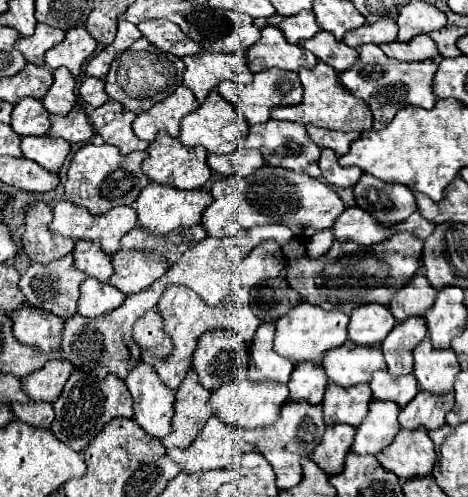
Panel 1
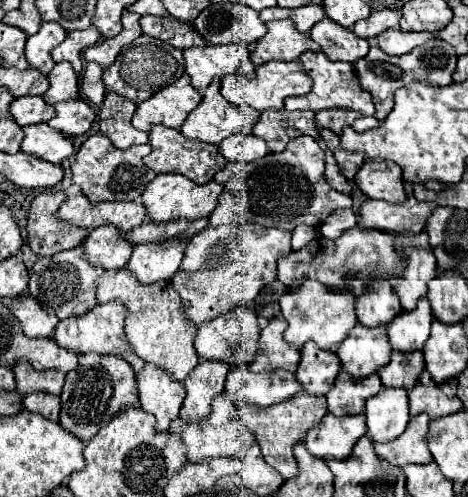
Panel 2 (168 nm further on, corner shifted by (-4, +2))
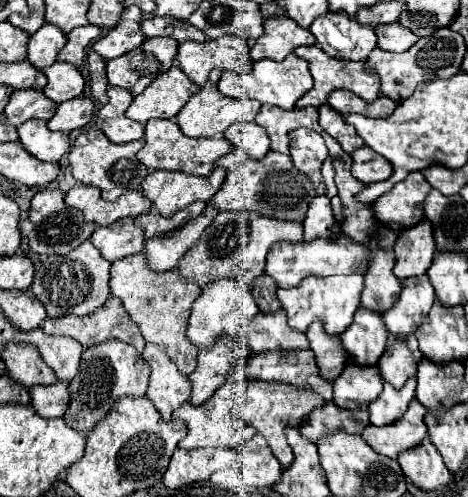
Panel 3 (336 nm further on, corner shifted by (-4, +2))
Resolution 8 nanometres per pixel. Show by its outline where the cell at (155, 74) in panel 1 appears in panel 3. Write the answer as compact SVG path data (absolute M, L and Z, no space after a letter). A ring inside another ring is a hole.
M147 38L135 50L107 62L107 80L111 86L125 88L139 96L151 80L167 72L177 60L177 42L173 38Z

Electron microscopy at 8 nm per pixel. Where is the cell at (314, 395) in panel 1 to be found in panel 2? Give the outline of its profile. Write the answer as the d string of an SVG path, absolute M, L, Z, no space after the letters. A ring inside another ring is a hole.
M307 342L301 350L303 358L297 366L297 380L307 394L327 394L341 370L337 354L321 350L315 342Z

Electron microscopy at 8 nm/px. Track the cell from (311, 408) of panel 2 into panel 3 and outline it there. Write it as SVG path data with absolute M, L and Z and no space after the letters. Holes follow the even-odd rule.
M251 382L245 394L245 400L239 408L233 410L235 418L243 420L245 424L253 426L261 436L267 438L267 444L271 446L271 452L275 454L275 458L279 460L279 464L283 468L291 466L293 462L293 452L291 446L287 444L285 438L285 428L299 428L303 424L303 418L307 418L307 414L311 414L311 410L323 406L323 398L319 398L313 392L307 390L299 390L291 384L279 384L279 382ZM297 418L297 420L291 420Z

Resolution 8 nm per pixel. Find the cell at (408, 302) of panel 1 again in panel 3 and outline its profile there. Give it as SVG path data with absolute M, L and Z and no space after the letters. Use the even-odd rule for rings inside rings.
M427 218L419 222L419 226L407 228L399 232L393 252L395 252L395 268L393 274L399 280L407 280L419 274L425 274L431 266L433 254L435 254L435 240L433 240L433 228Z

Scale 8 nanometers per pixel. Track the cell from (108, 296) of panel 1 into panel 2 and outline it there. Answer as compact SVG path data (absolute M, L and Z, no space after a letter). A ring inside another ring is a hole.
M129 268L105 270L97 282L97 302L103 304L109 300L119 300L129 312L133 312L127 314L125 334L133 350L145 362L161 366L179 382L199 364L199 356L193 348L197 326L183 314L183 300L171 282L161 280L155 284L141 284Z

